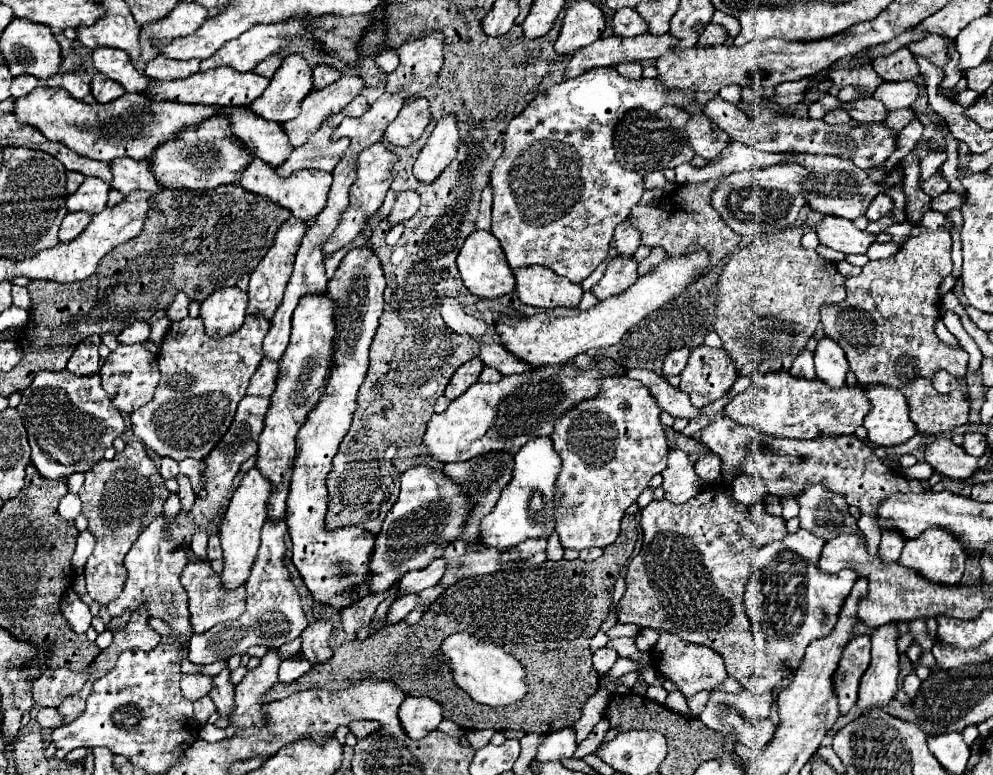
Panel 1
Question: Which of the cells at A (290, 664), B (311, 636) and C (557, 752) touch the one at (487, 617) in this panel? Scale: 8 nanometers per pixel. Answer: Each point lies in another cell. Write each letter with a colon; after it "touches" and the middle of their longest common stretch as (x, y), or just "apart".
A: touches (295, 679)
B: touches (325, 661)
C: touches (558, 730)

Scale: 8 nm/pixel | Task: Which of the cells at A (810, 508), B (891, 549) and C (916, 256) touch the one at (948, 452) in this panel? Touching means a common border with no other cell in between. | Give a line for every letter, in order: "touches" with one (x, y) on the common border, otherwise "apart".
A: apart
B: apart
C: touches (938, 435)

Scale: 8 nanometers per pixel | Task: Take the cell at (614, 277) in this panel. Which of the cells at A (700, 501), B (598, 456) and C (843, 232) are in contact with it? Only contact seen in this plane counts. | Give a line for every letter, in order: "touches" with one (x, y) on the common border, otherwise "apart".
A: apart
B: apart
C: apart

